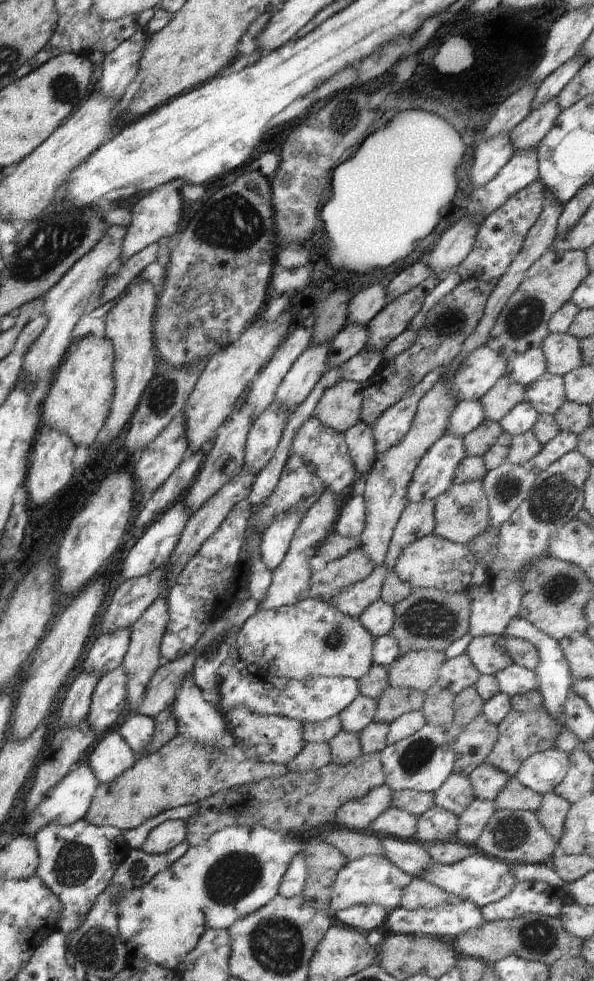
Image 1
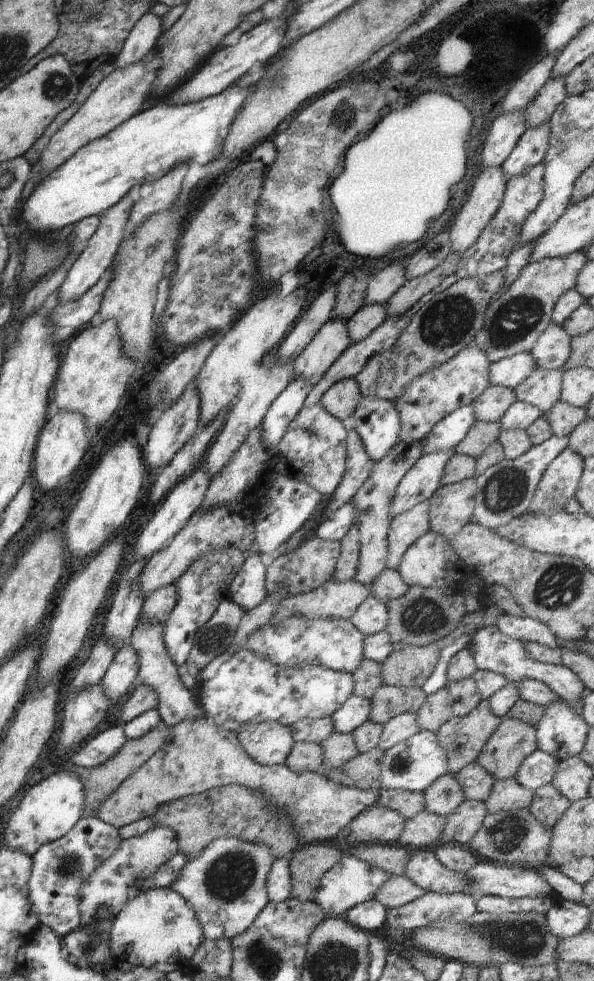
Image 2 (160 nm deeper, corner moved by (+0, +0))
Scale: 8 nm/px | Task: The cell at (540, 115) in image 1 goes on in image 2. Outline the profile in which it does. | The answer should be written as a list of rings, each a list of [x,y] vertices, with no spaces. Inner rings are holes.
[[[565,77],[548,79],[534,100],[523,110],[526,115],[527,128],[537,127],[542,123],[548,124],[552,113],[566,97]]]

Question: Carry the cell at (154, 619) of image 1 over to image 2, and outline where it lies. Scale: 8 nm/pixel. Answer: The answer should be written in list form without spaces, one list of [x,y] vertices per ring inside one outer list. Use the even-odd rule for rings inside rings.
[[[172,583],[155,590],[144,599],[141,610],[143,621],[164,624],[177,603],[177,584]]]

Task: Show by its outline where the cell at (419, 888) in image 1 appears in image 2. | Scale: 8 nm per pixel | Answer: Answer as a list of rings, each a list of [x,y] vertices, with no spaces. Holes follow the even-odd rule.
[[[392,875],[381,886],[381,889],[374,893],[373,898],[387,909],[393,909],[404,906],[415,898],[420,898],[425,892],[408,877]]]

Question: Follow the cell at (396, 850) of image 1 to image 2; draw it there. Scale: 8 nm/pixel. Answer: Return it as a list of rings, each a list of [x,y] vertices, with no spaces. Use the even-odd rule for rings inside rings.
[[[431,848],[411,850],[405,876],[416,886],[431,893],[471,894],[471,882],[461,872],[454,872],[438,862]]]

